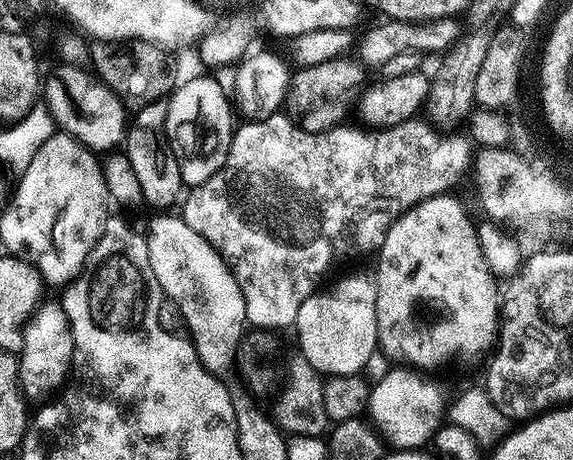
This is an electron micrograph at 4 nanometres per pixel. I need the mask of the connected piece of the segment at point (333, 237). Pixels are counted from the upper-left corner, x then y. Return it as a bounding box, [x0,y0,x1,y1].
[179,114,471,330]

